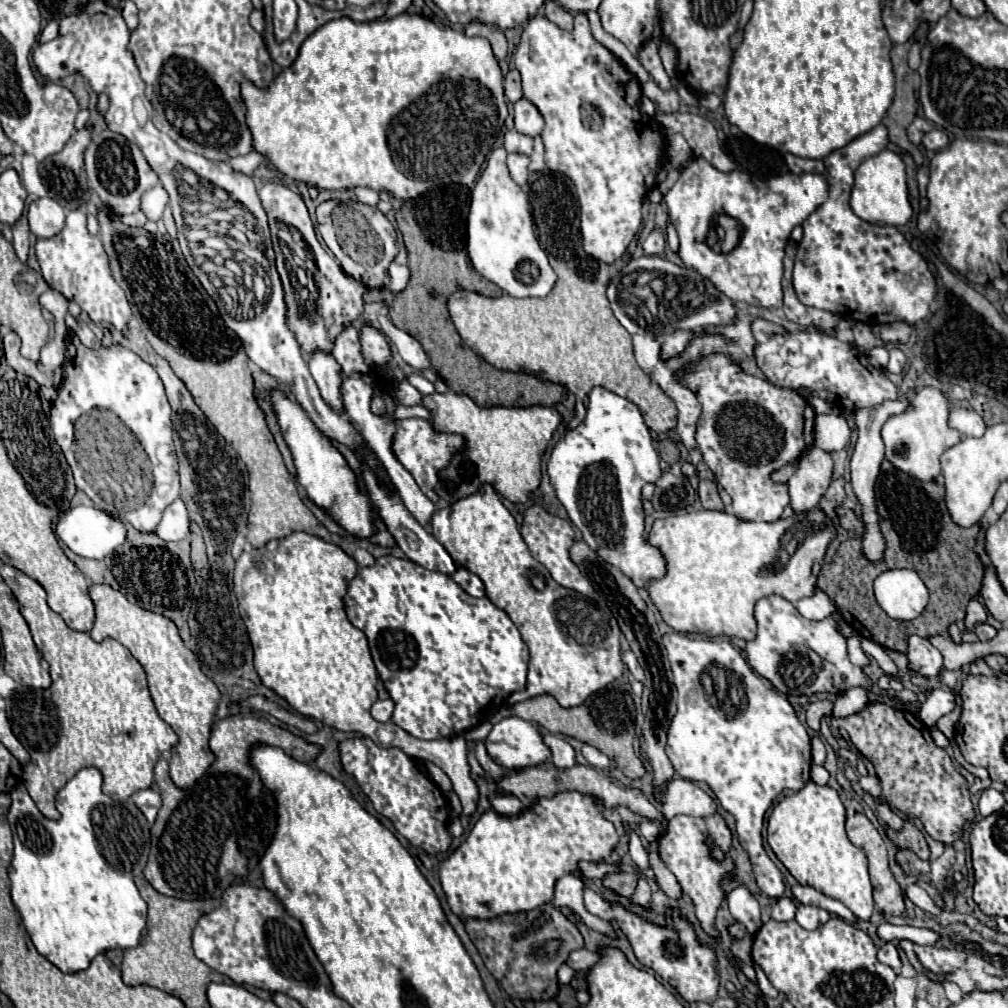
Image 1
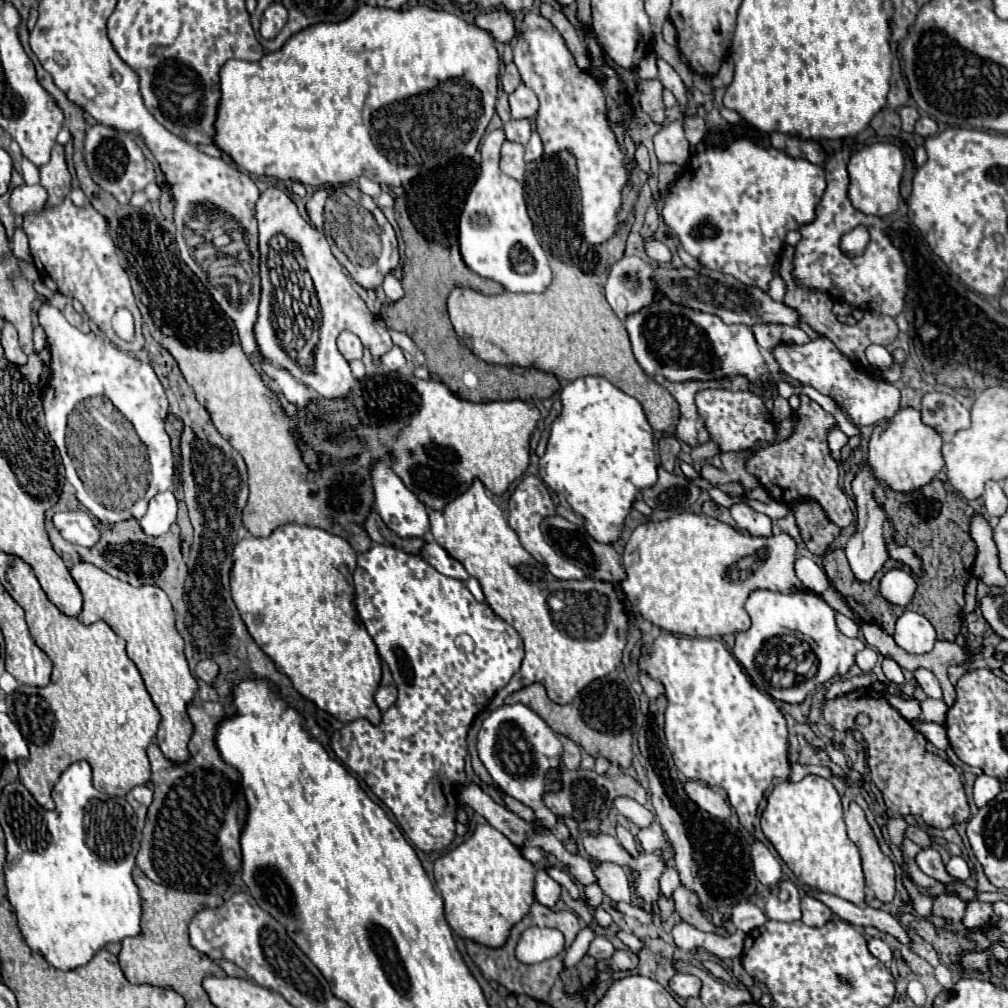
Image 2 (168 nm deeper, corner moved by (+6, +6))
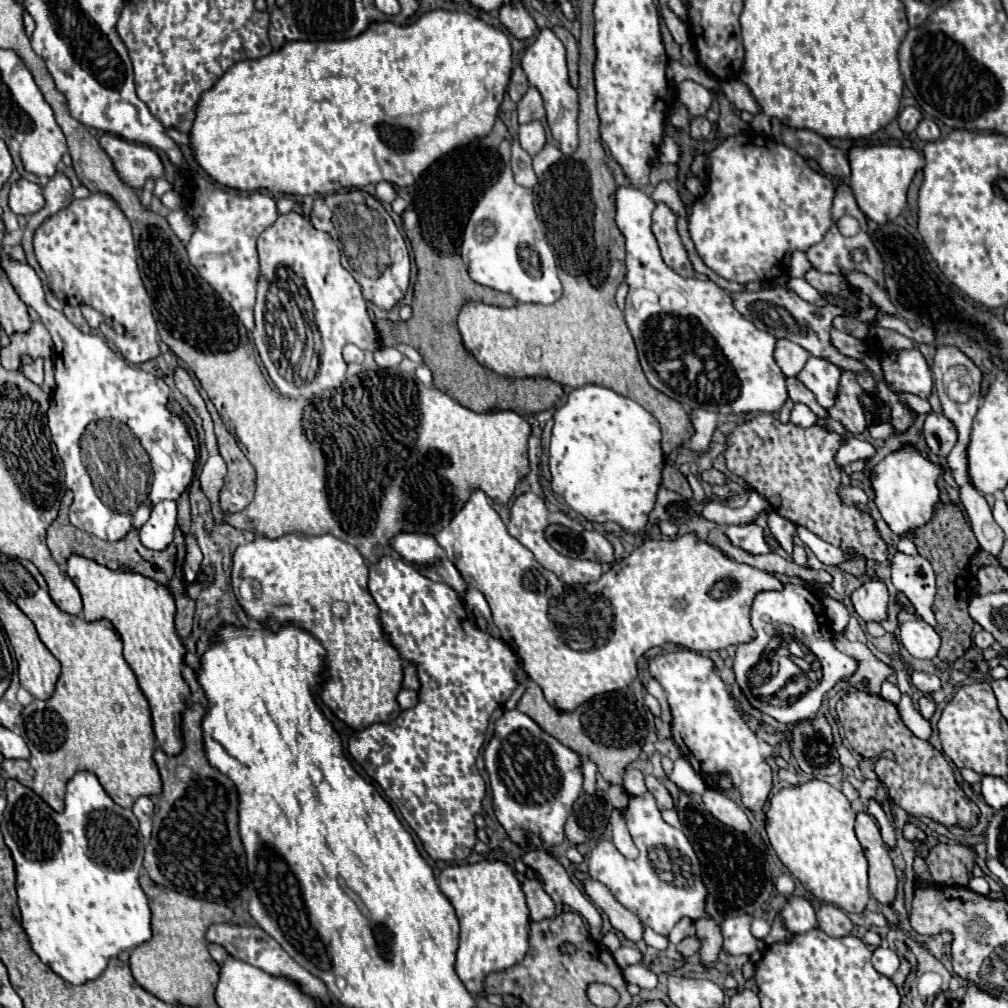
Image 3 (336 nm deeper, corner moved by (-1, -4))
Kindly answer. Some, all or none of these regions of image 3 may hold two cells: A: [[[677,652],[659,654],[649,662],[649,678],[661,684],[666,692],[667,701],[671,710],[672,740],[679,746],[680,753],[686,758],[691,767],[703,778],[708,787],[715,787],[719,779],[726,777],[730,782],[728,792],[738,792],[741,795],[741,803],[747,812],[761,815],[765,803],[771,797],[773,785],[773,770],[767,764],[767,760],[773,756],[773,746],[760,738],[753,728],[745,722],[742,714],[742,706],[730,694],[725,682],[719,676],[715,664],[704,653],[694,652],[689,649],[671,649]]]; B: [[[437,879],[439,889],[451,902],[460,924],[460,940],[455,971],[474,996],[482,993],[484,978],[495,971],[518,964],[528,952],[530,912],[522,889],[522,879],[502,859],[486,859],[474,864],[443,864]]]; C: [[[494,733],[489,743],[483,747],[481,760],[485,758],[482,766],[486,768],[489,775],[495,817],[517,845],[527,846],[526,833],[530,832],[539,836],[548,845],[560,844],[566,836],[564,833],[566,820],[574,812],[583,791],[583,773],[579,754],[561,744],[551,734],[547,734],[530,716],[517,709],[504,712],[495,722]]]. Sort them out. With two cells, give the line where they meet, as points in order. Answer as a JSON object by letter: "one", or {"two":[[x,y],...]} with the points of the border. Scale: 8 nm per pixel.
{"A":"one","B":"one","C":"one"}

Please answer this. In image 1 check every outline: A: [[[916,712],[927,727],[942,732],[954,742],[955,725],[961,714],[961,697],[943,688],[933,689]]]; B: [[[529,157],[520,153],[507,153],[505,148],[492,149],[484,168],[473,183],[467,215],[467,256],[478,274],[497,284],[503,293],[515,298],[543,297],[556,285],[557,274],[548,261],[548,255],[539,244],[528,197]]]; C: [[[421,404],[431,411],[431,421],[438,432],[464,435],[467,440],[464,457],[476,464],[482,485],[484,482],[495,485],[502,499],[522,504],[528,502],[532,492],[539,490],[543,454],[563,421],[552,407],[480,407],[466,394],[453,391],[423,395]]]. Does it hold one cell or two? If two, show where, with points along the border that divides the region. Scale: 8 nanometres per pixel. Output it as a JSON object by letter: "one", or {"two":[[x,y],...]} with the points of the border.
{"A":{"two":[[958,696],[953,710],[942,715],[932,727]]},"B":{"two":[[507,153],[506,166],[508,173],[516,183],[525,189]]},"C":"one"}

